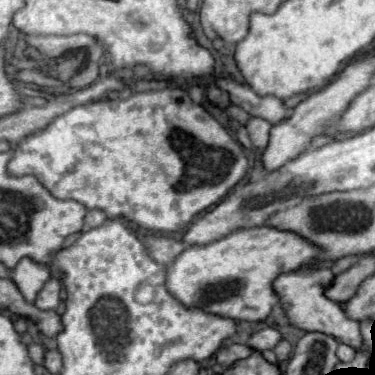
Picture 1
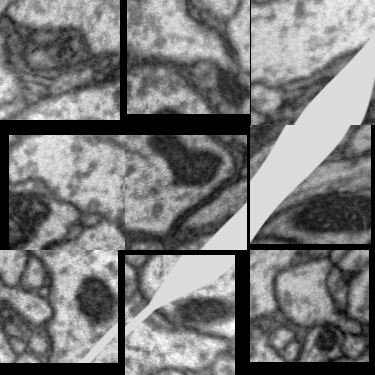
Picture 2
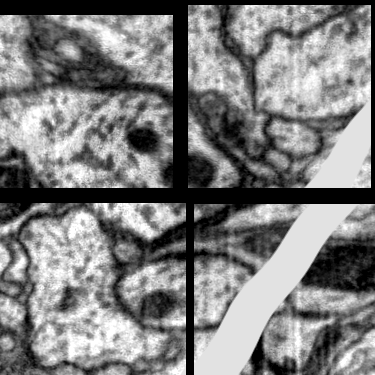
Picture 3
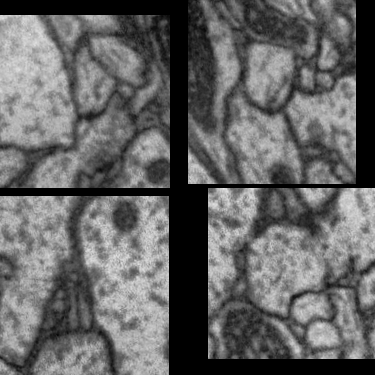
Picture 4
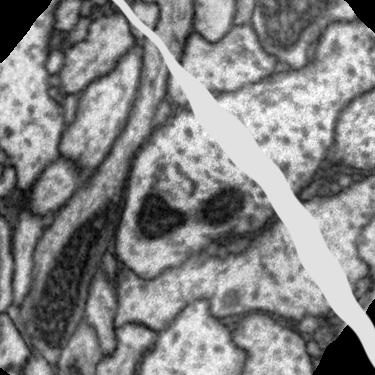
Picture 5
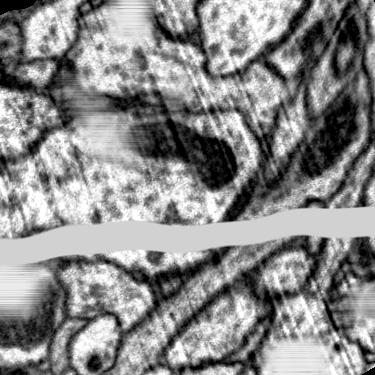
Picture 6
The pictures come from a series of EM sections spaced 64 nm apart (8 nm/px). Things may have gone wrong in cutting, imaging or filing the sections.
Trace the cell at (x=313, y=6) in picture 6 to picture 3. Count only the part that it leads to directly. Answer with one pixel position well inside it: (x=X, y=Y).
(x=296, y=138)

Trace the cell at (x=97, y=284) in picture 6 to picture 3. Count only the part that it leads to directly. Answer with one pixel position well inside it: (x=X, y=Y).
(x=76, y=319)

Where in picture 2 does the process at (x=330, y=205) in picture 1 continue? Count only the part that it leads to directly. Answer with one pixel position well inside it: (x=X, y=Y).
(x=335, y=221)

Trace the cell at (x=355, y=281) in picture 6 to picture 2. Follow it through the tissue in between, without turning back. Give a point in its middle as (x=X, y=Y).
(x=279, y=339)

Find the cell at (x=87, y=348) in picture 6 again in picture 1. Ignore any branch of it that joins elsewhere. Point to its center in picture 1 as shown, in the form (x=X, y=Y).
(x=50, y=297)

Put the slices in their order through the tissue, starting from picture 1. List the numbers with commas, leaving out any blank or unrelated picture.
1, 2, 3, 4, 5, 6

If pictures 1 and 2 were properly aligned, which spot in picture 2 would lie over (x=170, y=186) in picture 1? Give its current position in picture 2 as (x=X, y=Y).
(x=156, y=187)

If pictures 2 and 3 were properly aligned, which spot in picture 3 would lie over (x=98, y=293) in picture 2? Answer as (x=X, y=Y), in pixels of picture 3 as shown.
(x=71, y=298)

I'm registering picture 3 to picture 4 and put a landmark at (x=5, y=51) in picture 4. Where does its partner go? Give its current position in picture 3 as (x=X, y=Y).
(x=364, y=68)

